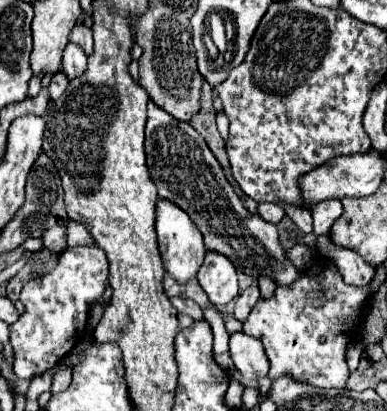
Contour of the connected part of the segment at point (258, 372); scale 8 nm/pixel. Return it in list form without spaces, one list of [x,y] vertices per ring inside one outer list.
[[[246,333],[230,335],[230,357],[244,379],[260,379],[268,375],[268,359],[262,343]]]

